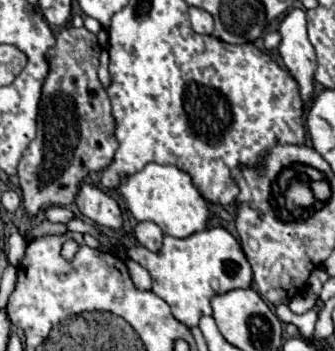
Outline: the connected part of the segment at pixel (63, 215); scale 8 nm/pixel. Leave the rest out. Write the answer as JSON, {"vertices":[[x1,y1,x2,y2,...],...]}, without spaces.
{"vertices":[[49,207,45,211,45,215,53,223,69,223,71,219,75,219,75,213,71,209,65,209,65,207]]}

